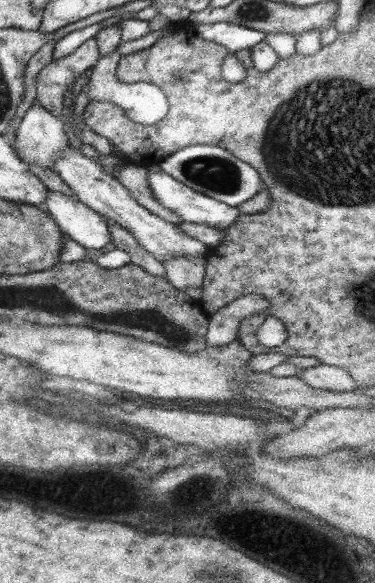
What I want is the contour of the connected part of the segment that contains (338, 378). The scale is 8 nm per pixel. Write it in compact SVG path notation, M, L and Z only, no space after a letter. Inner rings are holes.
M323 363L301 369L296 378L302 380L307 387L318 390L351 392L356 389L346 370Z

